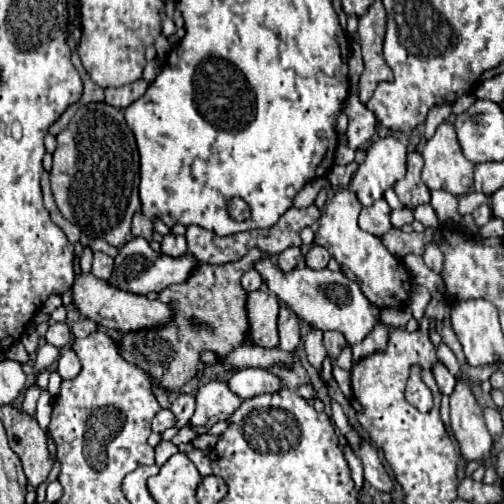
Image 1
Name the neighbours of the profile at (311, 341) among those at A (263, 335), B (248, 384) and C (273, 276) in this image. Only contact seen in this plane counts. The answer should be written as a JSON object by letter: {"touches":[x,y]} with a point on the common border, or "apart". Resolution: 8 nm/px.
{"A":"apart","B":"apart","C":{"touches":[318,329]}}

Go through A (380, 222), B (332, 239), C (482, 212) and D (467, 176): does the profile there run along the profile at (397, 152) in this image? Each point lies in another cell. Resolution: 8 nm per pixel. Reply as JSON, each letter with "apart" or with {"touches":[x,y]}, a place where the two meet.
{"A":{"touches":[373,203]},"B":{"touches":[356,196]},"C":"apart","D":"apart"}

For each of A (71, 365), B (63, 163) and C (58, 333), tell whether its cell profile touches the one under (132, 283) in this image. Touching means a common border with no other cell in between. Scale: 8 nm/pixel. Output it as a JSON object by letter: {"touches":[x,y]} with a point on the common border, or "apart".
{"A":"apart","B":{"touches":[124,243]},"C":"apart"}

